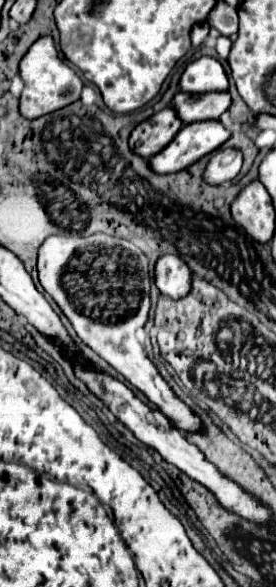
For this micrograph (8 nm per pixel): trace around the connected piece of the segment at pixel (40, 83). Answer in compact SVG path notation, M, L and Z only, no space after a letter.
M41 36L31 48L29 52L23 56L21 60L21 66L19 66L19 74L25 82L25 88L23 88L23 94L21 94L21 104L19 104L19 110L25 118L33 120L33 118L39 118L39 116L45 116L45 114L51 114L59 108L65 108L69 106L71 102L79 100L79 94L81 94L81 88L83 88L83 82L81 78L75 74L75 70L71 66L67 66L59 54L57 54L57 48L55 48L55 42L51 36Z

